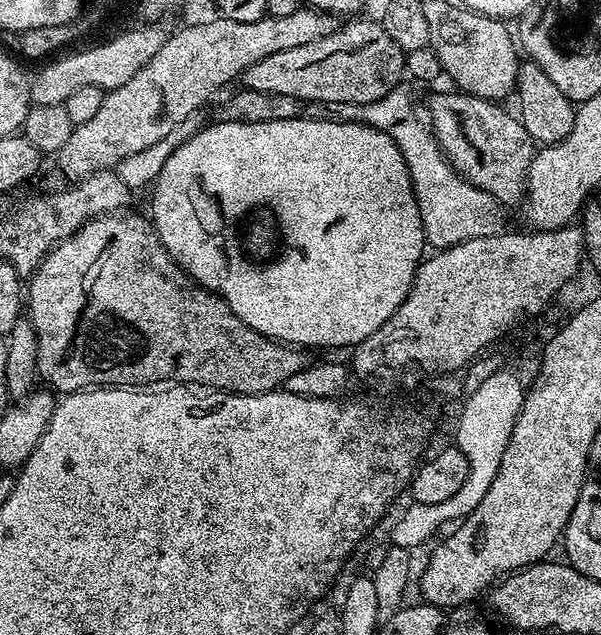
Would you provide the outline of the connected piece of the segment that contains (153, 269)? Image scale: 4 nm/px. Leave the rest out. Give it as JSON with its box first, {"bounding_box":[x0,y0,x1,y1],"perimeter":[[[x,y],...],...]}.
{"bounding_box":[25,211,313,395],"perimeter":[[[116,211],[108,216],[87,221],[72,237],[65,238],[54,249],[50,249],[46,259],[31,274],[25,289],[25,309],[37,335],[37,367],[44,386],[50,387],[59,395],[82,393],[92,387],[151,387],[156,383],[186,383],[191,387],[206,387],[208,390],[224,393],[269,393],[272,389],[286,386],[289,375],[297,375],[297,371],[308,369],[312,365],[313,357],[308,350],[284,345],[273,337],[261,335],[253,331],[253,327],[237,319],[237,315],[233,315],[231,308],[216,293],[197,284],[173,260],[161,243],[154,224],[144,214],[143,218],[141,214],[131,212]]]}

